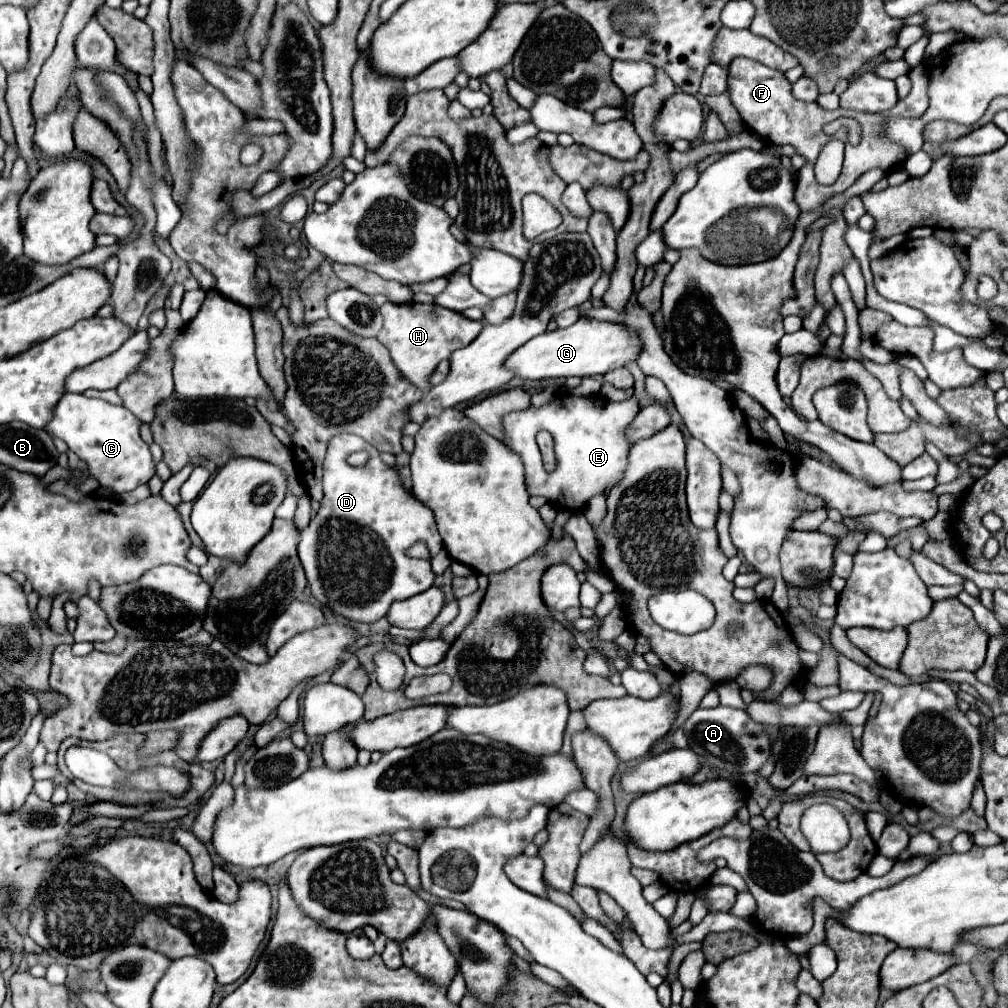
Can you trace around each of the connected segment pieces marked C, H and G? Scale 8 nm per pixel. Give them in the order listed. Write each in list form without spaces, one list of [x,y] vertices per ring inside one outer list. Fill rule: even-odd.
[[[64,393],[64,397],[54,405],[52,419],[44,429],[66,441],[70,451],[88,463],[90,475],[96,477],[102,487],[112,487],[122,495],[148,483],[156,473],[148,443],[140,437],[140,427],[142,421],[126,407],[116,407],[102,399],[88,399],[80,393]]]
[[[386,303],[380,307],[384,315],[384,327],[378,335],[378,341],[384,343],[392,355],[398,371],[418,389],[428,391],[430,375],[440,361],[448,359],[456,349],[470,345],[482,331],[482,323],[466,319],[462,313],[440,307],[440,305],[422,305],[422,303]]]
[[[580,317],[574,325],[566,329],[556,329],[552,333],[542,333],[510,355],[506,367],[516,373],[520,379],[540,381],[540,379],[558,379],[558,377],[586,377],[586,375],[604,375],[616,367],[622,367],[630,361],[636,361],[642,351],[640,333],[634,327],[624,323],[598,321],[590,317]]]

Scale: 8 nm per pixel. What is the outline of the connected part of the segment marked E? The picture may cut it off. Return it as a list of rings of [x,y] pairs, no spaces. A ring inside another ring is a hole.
[[[558,393],[542,407],[530,405],[528,409],[506,413],[504,433],[508,439],[504,439],[504,443],[522,459],[530,495],[546,497],[548,503],[560,505],[562,509],[570,507],[572,513],[578,513],[592,497],[602,495],[622,479],[630,451],[626,429],[638,411],[640,405],[634,395],[626,401],[610,401],[602,393],[596,393],[594,397]],[[542,429],[554,437],[556,469],[550,473],[544,471],[542,455],[536,445],[536,433]]]

